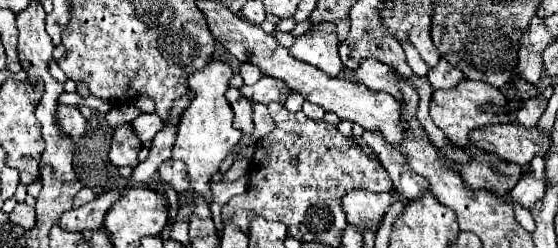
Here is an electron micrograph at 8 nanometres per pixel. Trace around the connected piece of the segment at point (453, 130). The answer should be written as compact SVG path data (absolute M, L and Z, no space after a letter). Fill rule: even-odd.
M463 80L457 88L453 90L435 90L433 92L433 100L431 100L431 118L435 122L437 128L443 130L443 134L457 146L457 148L465 148L471 144L471 132L489 124L511 124L511 116L501 112L507 104L507 98L501 94L501 90L485 84L485 82L469 82ZM483 104L489 104L489 110L483 110Z

